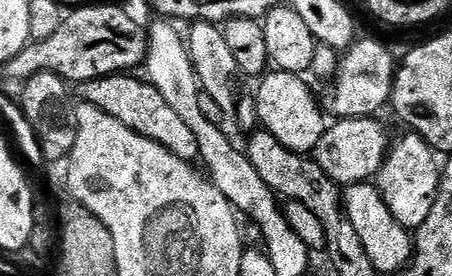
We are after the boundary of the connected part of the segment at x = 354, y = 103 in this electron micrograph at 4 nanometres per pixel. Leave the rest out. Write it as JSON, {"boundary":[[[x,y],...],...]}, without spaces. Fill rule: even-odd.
{"boundary":[[[364,38],[354,40],[350,48],[344,49],[337,75],[331,80],[333,89],[329,97],[324,97],[323,104],[328,115],[342,120],[376,117],[377,111],[390,103],[398,65],[398,57],[393,57],[392,50],[383,41]]]}

